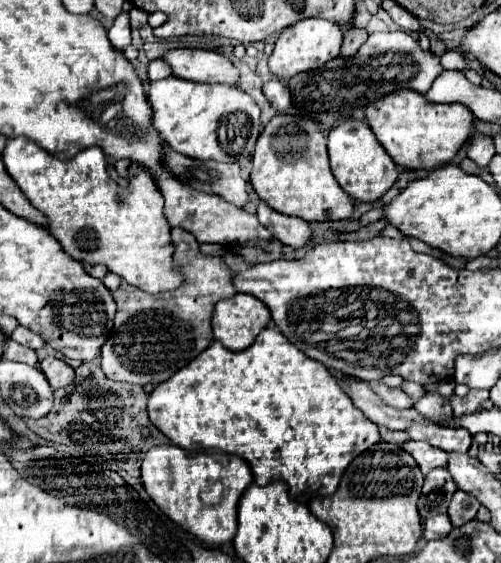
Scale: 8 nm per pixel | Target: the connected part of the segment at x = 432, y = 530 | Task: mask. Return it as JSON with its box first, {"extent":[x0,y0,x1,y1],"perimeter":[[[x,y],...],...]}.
{"extent":[423,515,453,541],"perimeter":[[[435,515],[431,519],[425,521],[425,527],[423,527],[423,537],[427,541],[433,541],[433,539],[443,539],[449,535],[449,531],[453,529],[451,521],[447,515]]]}

